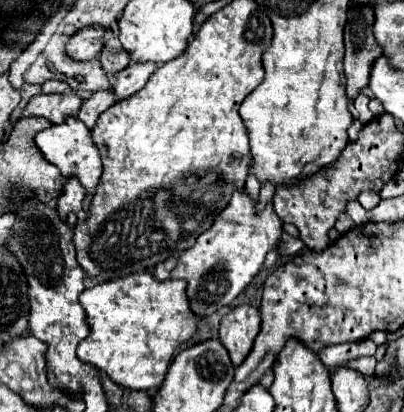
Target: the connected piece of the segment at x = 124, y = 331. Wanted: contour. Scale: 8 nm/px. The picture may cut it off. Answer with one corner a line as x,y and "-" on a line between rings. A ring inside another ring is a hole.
150,272
130,274
86,288
80,304
90,322
90,336
80,342
78,358
104,370
116,384
132,390
158,388
180,344
198,332
198,320
186,302
186,282
156,280

